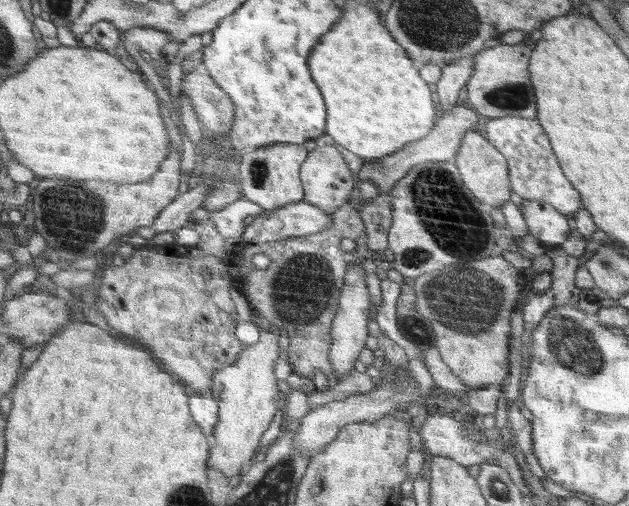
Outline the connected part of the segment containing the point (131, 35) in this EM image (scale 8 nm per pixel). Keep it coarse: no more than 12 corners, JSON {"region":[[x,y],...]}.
{"region":[[151,27],[130,28],[121,37],[147,80],[158,74],[148,59],[159,60],[171,34]]}

